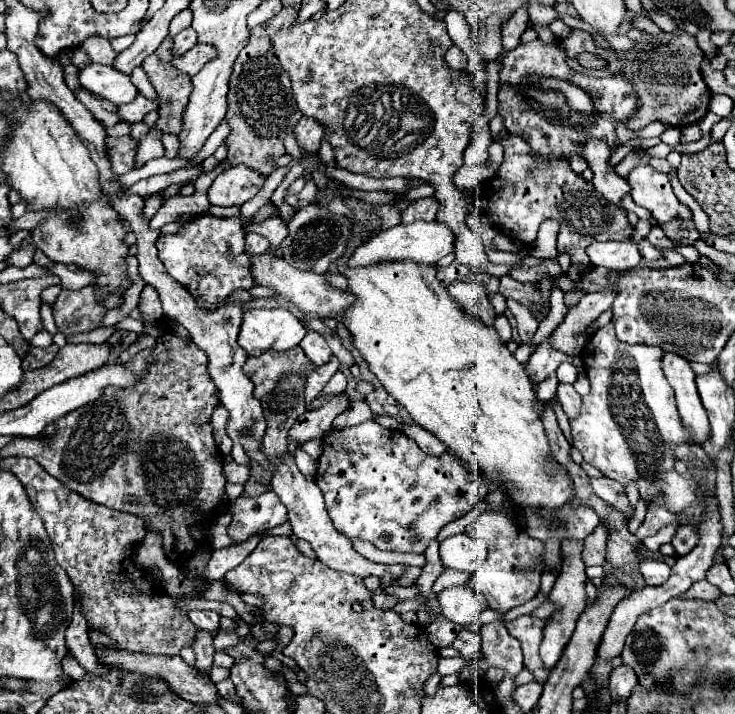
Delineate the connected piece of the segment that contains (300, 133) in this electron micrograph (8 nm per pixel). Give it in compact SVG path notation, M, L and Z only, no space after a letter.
M301 119L295 129L295 139L297 145L303 153L317 153L321 139L323 139L323 127L319 127L319 123L315 123L313 119Z

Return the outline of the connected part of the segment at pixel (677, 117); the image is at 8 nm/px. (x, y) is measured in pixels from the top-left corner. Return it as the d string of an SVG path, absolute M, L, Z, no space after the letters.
M575 29L567 39L561 41L567 47L567 59L573 63L573 57L583 51L593 51L601 55L607 63L609 73L615 71L627 71L631 79L635 79L635 93L639 95L639 111L635 117L631 117L629 127L633 131L643 129L651 121L663 121L671 127L677 127L681 123L697 123L707 111L709 111L709 87L705 85L699 63L703 61L705 53L699 49L695 37L691 37L687 31L677 29L673 33L665 33L661 39L655 35L647 35L645 39L639 39L635 49L627 53L627 57L615 57L613 51L605 51L595 45L593 37L587 31Z

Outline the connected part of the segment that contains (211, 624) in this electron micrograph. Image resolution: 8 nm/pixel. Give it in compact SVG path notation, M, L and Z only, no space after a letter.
M189 611L189 619L199 629L207 629L211 633L219 629L219 613L215 611Z

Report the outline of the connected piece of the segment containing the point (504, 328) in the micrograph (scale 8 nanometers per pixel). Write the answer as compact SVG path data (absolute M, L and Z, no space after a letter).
M499 315L499 317L497 317L497 321L495 321L495 329L497 329L499 337L501 337L505 343L511 341L511 325L509 325L509 321L507 321L505 315Z

